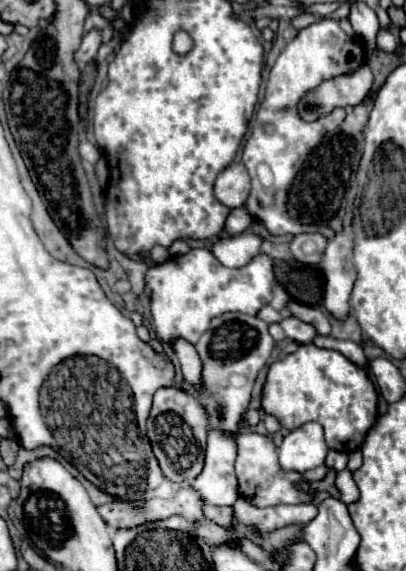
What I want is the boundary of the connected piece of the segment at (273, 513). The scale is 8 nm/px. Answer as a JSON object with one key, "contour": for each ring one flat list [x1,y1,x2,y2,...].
{"contour":[[238,500,234,506,234,516,240,524,248,524,258,532,272,532,288,524,308,524,316,518,316,504,296,504,296,506,272,506,272,508,254,508,246,500]]}

